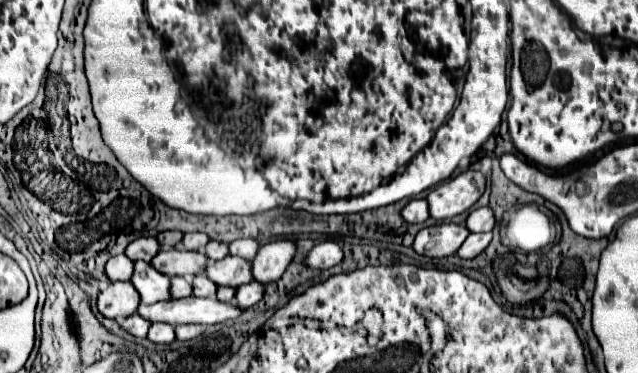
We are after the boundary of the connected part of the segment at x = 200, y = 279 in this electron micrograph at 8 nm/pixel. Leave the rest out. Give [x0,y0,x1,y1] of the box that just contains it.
[193,274,217,298]

